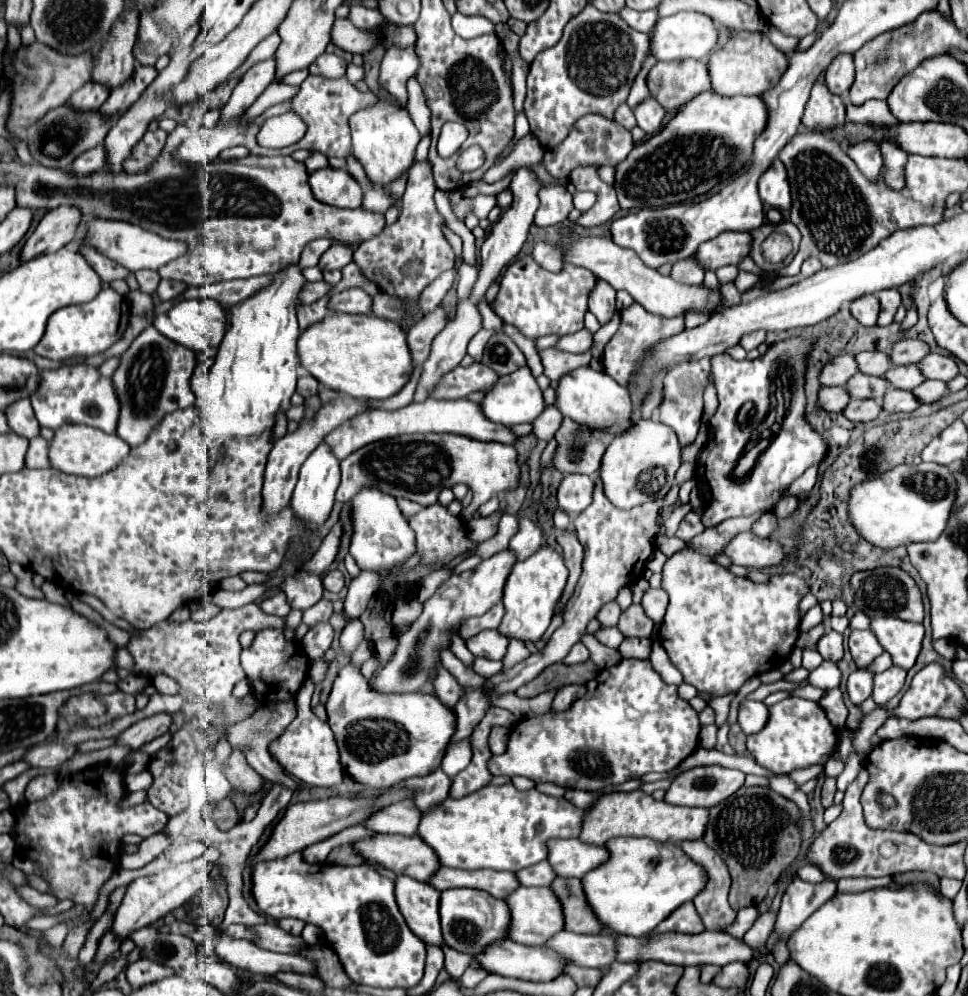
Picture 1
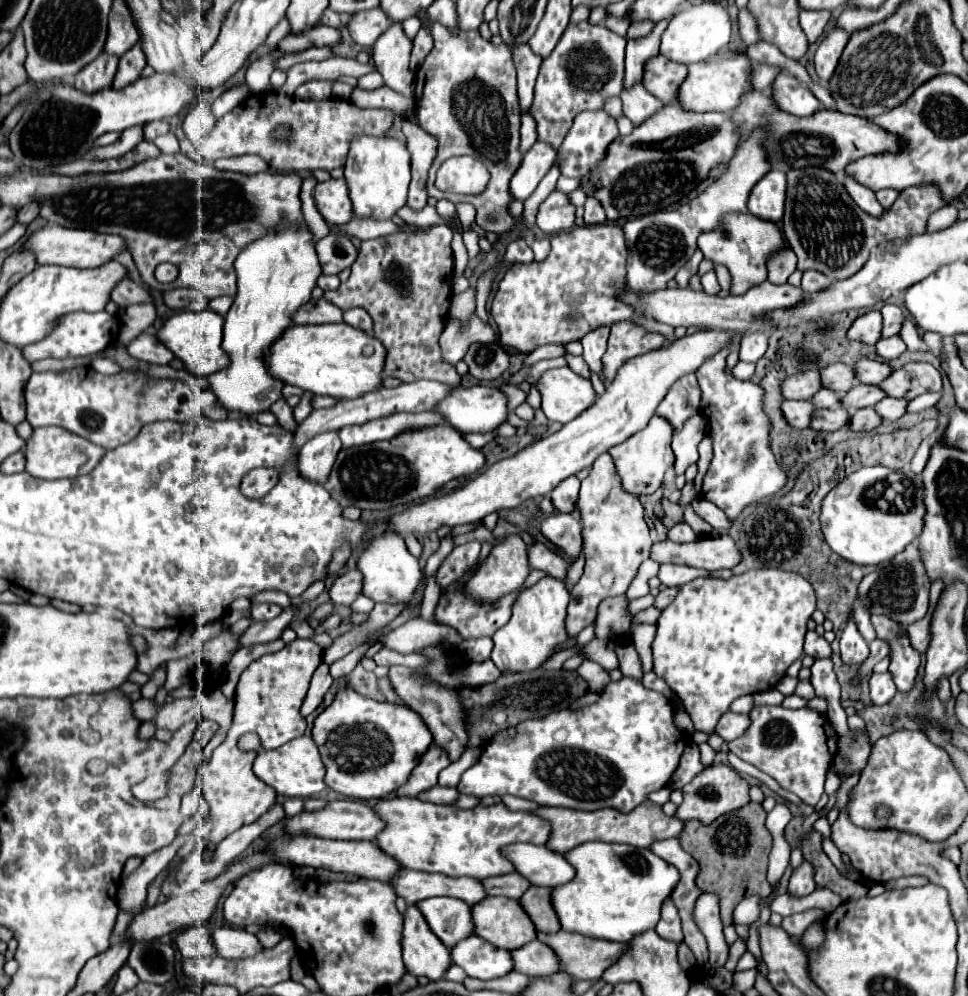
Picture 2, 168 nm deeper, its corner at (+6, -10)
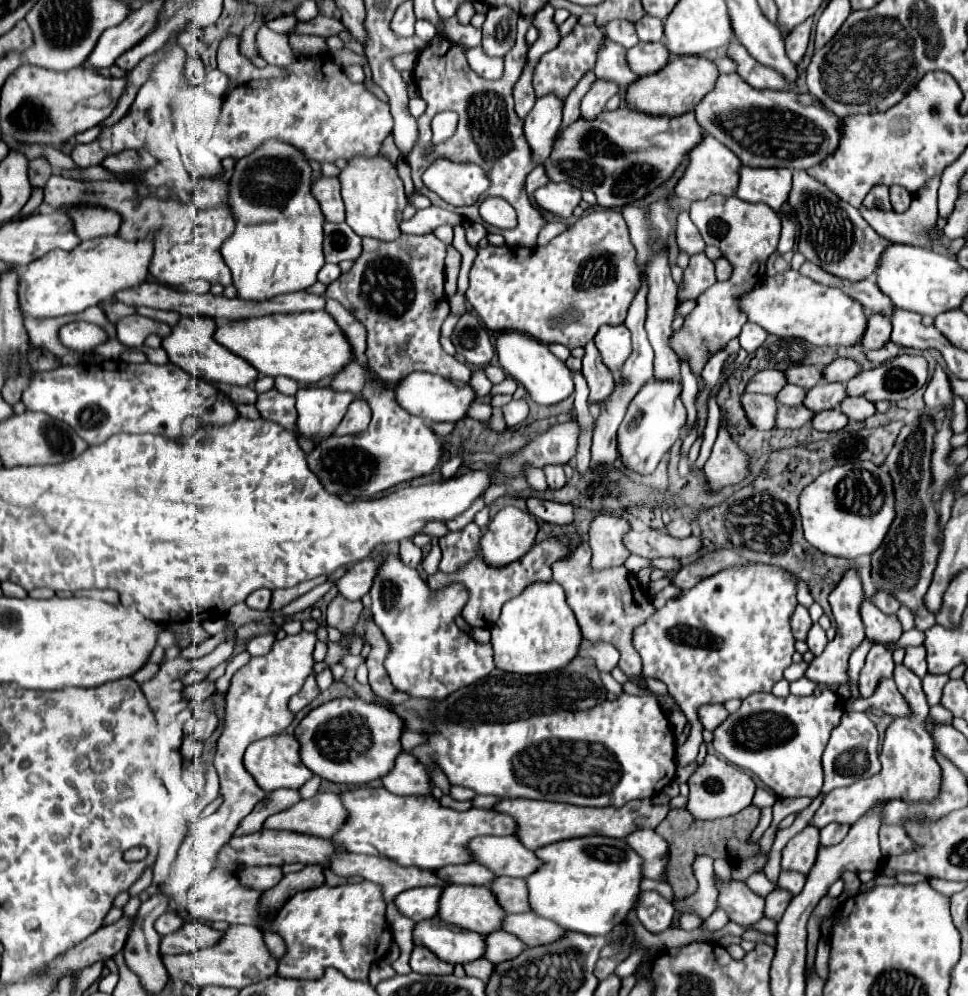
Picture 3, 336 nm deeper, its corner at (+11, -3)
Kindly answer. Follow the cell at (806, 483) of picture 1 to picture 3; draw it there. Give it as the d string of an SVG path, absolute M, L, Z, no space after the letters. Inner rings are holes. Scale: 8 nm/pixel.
M747 562L745 566L725 568L693 588L683 590L643 626L635 628L633 644L643 660L643 676L663 680L691 724L689 740L677 748L677 764L689 764L697 758L703 742L703 724L699 722L699 708L703 704L725 704L731 698L743 700L753 692L771 692L773 684L783 678L783 670L791 664L795 652L795 638L791 632L791 616L795 608L797 582L787 570L771 564Z

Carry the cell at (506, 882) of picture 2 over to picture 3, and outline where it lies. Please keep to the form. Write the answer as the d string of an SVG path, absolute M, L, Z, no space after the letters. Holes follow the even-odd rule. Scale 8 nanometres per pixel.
M477 862L461 864L461 866L447 866L447 868L441 868L437 872L439 872L439 876L443 876L443 880L451 880L451 884L489 886L497 878L489 868L485 868Z

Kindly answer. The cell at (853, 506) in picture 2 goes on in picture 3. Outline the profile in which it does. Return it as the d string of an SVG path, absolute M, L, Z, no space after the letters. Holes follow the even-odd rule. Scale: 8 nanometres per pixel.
M851 460L809 484L799 496L799 512L809 544L825 554L857 558L873 554L895 520L895 492L887 466Z

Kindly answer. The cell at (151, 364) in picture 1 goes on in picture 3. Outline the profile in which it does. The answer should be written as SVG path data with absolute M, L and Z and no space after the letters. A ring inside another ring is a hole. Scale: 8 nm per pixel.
M133 314L133 316L127 316L117 322L117 338L121 344L125 344L129 348L141 348L145 338L151 332L165 334L165 328L169 328L169 326L163 322L155 322L151 318L143 318L139 314Z

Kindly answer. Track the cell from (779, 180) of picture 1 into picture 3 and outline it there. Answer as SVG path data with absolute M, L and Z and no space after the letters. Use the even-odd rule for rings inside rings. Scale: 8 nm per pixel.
M741 168L737 198L745 202L763 202L775 212L787 202L791 190L789 168Z

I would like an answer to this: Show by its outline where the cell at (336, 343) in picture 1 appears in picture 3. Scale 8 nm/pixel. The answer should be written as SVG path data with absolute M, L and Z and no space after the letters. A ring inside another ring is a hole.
M325 310L297 316L259 316L239 324L229 322L217 328L215 340L247 360L261 376L287 376L299 384L315 384L327 376L337 376L355 360L347 336Z

